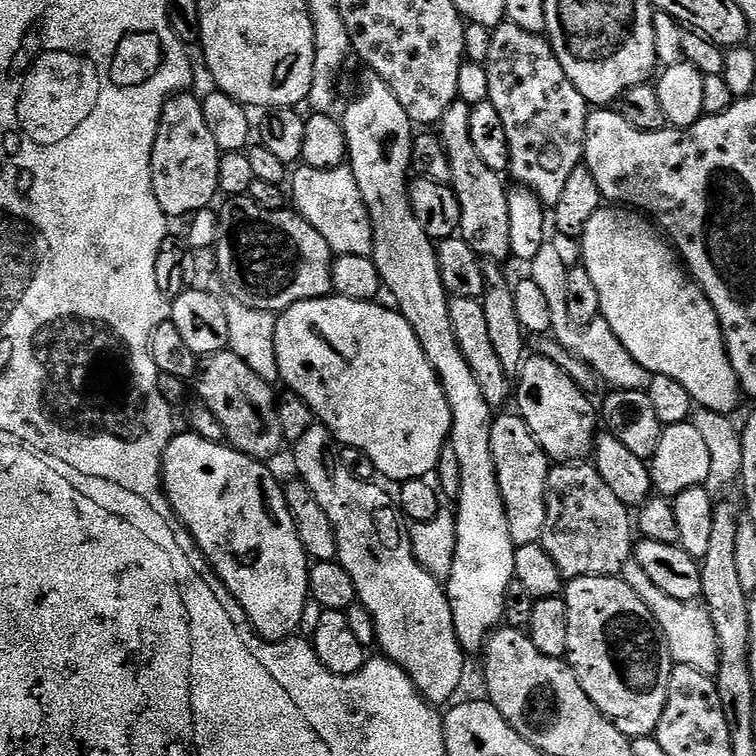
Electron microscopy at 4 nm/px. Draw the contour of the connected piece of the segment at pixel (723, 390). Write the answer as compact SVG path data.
M601 206L594 214L594 218L590 218L590 222L586 222L586 230L583 236L579 237L578 241L582 253L582 267L590 274L595 288L598 289L600 315L608 323L610 330L614 330L614 334L620 339L622 346L626 346L626 350L630 350L630 354L652 376L674 378L674 382L686 386L686 390L692 395L693 401L699 407L705 408L706 410L714 410L714 414L732 416L735 413L735 408L739 406L740 400L742 401L742 393L738 378L734 374L734 366L730 362L728 351L724 345L724 331L720 325L720 319L710 302L710 298L706 298L706 294L700 289L700 285L690 278L685 265L682 263L679 255L674 251L673 245L639 211L627 206Z

